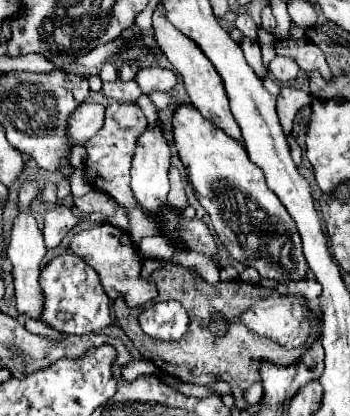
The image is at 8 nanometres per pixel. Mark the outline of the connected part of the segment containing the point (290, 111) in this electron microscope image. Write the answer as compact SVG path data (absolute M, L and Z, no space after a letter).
M281 87L279 97L277 97L277 115L279 121L283 125L283 131L289 133L291 125L293 125L293 117L297 115L297 111L305 105L309 105L313 101L311 93L295 89L295 87Z

